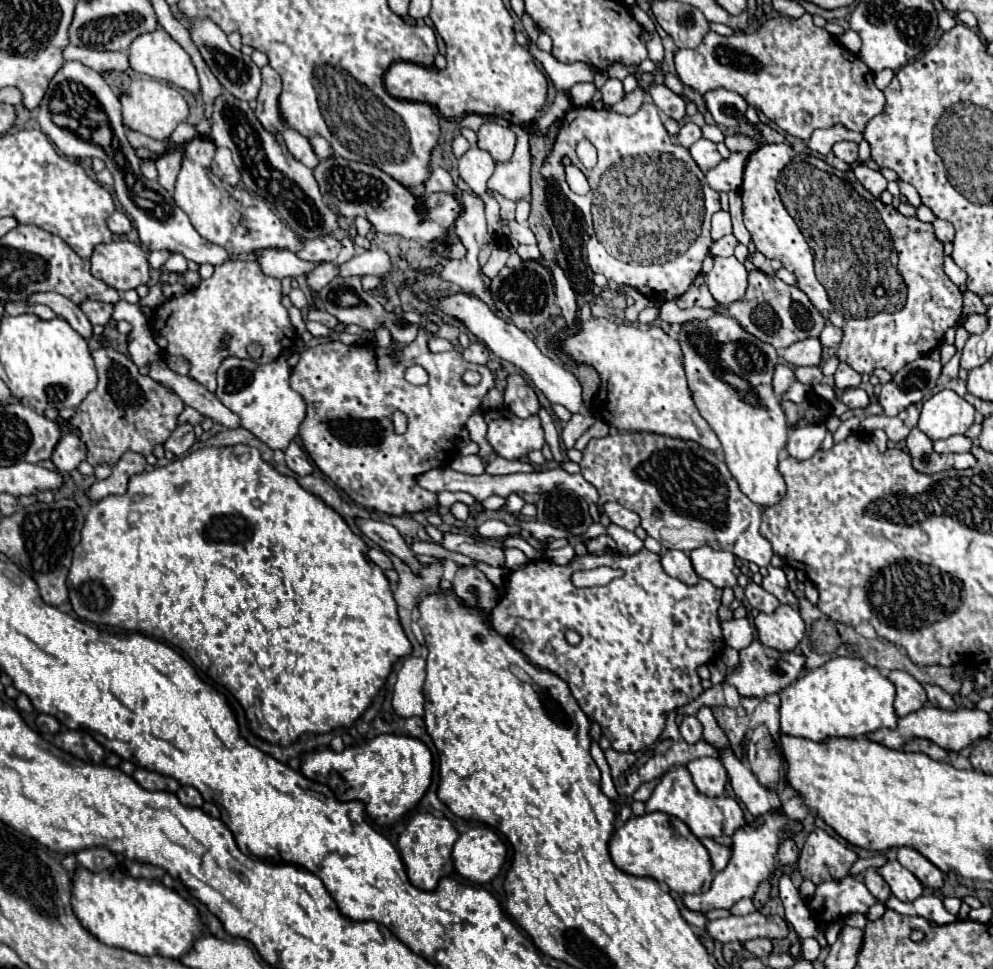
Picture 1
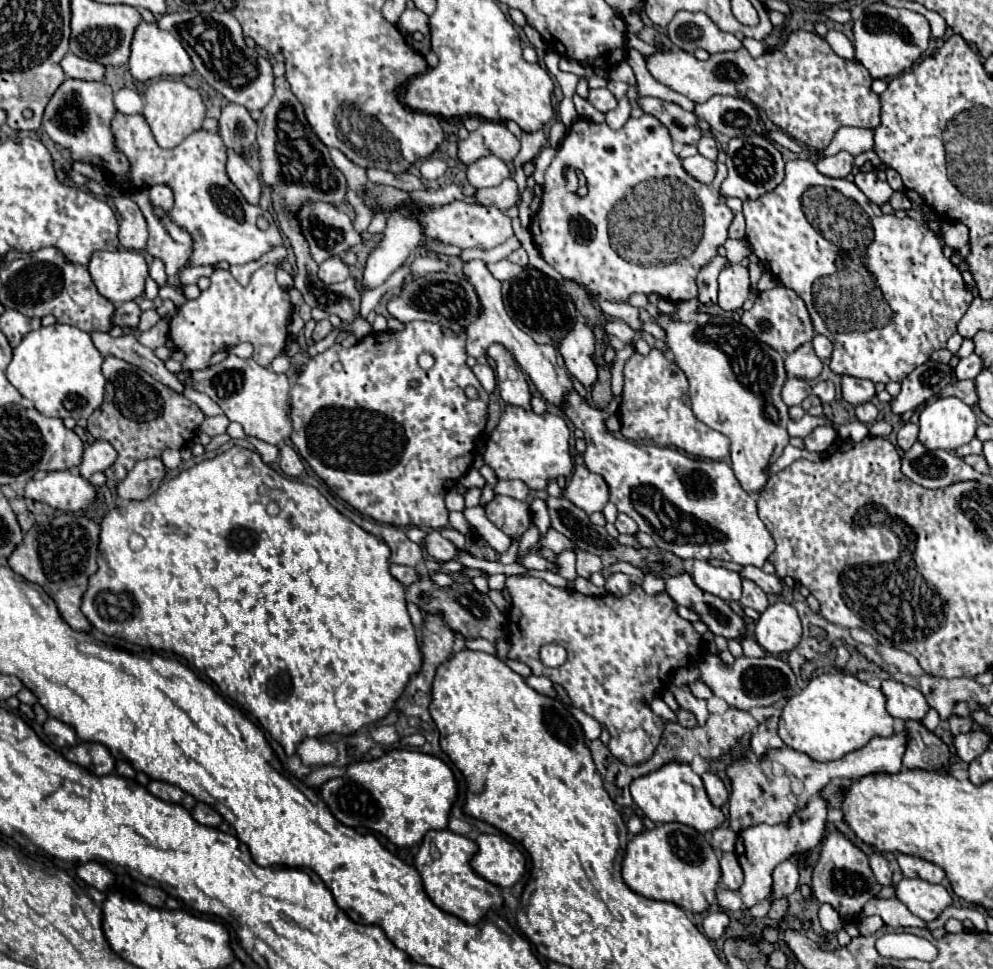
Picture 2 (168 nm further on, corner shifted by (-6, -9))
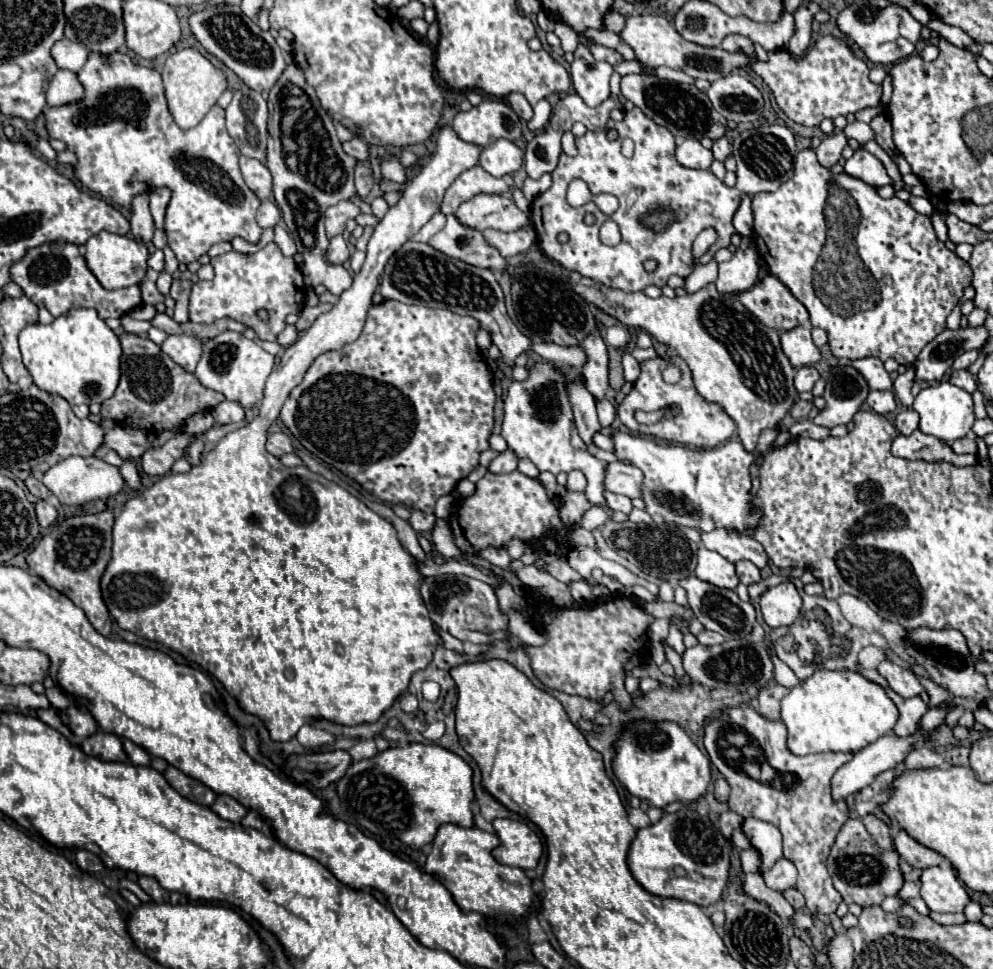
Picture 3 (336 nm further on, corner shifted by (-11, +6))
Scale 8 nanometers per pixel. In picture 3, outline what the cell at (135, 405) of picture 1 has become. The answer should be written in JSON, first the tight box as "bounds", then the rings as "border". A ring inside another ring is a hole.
{"bounds":[100,334,224,434],"border":[[[136,334],[120,336],[122,358],[120,358],[120,384],[112,398],[102,402],[100,416],[116,424],[130,428],[144,428],[150,434],[178,428],[198,412],[210,410],[224,400],[216,390],[204,388],[196,376],[184,372],[168,354],[160,350],[152,340]]]}

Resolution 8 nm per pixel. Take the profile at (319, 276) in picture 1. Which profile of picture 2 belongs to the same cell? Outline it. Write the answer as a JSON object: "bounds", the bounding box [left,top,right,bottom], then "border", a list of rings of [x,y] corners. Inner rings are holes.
{"bounds":[319,255,349,283],"border":[[[333,255],[329,257],[327,261],[323,261],[319,265],[319,277],[325,281],[325,283],[339,283],[339,281],[345,281],[349,277],[349,267],[343,263],[341,257]]]}

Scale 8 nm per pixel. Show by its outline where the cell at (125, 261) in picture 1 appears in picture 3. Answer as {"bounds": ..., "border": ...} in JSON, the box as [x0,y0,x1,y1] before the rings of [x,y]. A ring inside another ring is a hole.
{"bounds":[84,232,148,290],"border":[[[100,232],[88,240],[84,244],[84,258],[86,258],[86,264],[92,270],[92,274],[108,290],[140,284],[144,280],[146,268],[148,268],[146,266],[148,250],[142,242],[138,242],[130,236],[118,236],[118,234],[110,234],[110,232]]]}

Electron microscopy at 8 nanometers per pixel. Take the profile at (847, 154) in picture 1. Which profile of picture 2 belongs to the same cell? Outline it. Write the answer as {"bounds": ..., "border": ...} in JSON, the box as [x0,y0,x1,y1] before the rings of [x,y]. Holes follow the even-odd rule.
{"bounds":[817,151,853,177],"border":[[[839,151],[837,155],[831,157],[821,157],[817,163],[817,171],[825,177],[847,177],[853,169],[853,155],[847,151]]]}

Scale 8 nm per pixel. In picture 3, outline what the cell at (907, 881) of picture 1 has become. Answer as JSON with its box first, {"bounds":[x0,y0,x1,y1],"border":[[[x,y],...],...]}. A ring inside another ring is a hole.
{"bounds":[918,866,970,912],"border":[[[932,866],[918,876],[920,898],[934,912],[962,912],[970,900],[964,884],[952,868]]]}

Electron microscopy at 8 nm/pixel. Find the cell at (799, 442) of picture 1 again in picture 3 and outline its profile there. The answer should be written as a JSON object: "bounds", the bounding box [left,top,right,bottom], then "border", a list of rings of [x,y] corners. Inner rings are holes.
{"bounds":[814,362,868,428],"border":[[[850,362],[838,364],[828,372],[826,384],[826,406],[814,416],[814,424],[834,428],[838,424],[848,424],[852,416],[860,410],[862,402],[868,396],[868,384],[856,372]]]}

